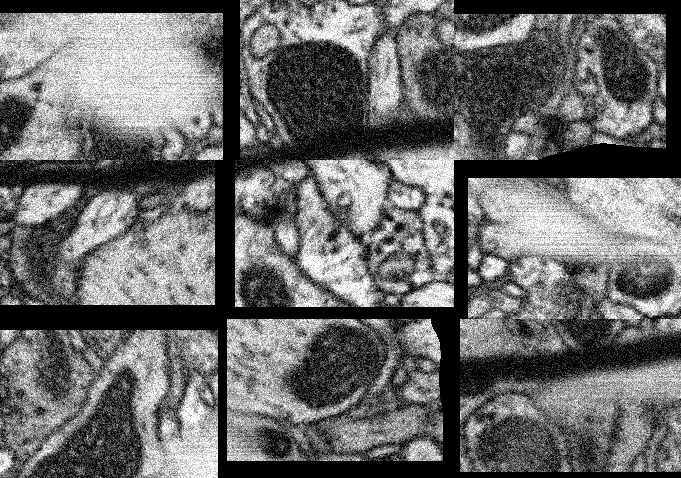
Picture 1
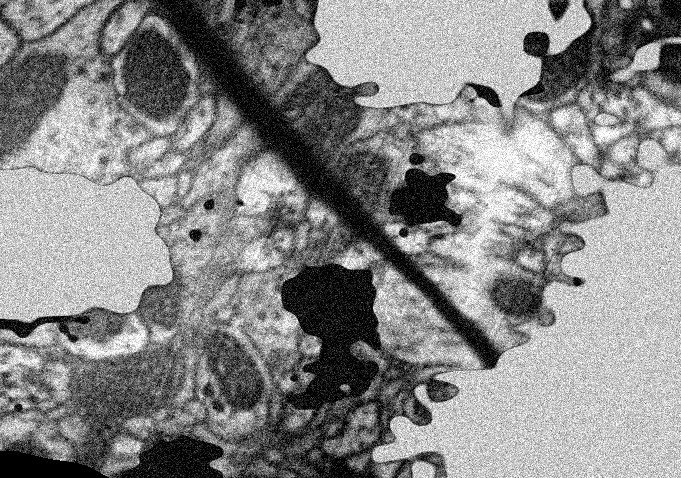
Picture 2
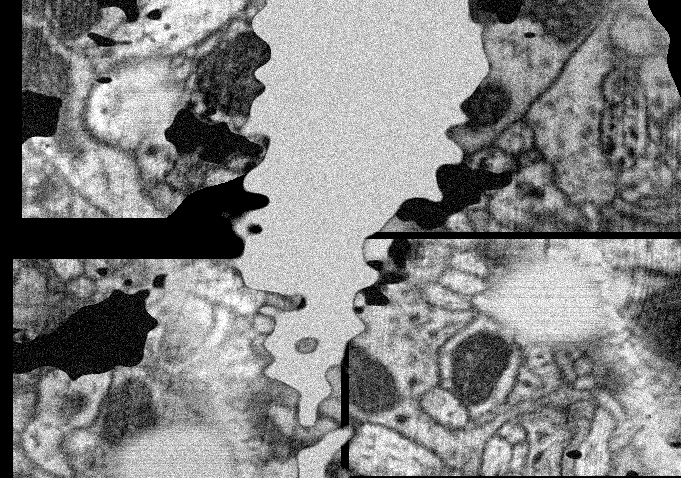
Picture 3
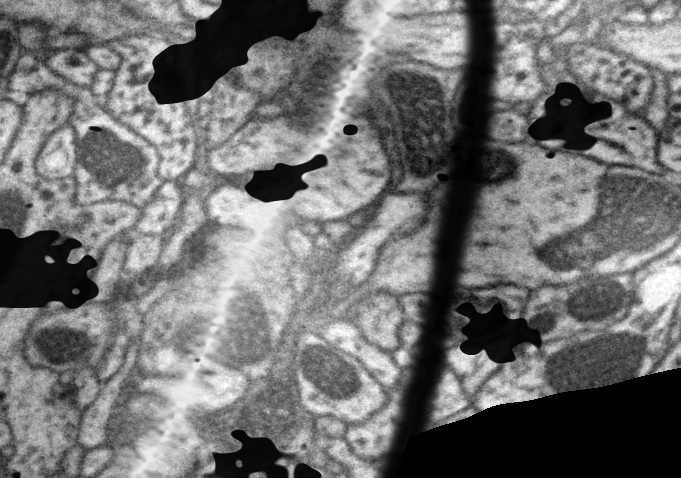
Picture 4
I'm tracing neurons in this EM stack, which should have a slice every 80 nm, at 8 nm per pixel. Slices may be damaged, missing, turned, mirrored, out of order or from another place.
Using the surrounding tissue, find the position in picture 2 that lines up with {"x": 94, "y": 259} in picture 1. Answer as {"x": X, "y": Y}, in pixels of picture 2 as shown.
{"x": 394, "y": 278}

